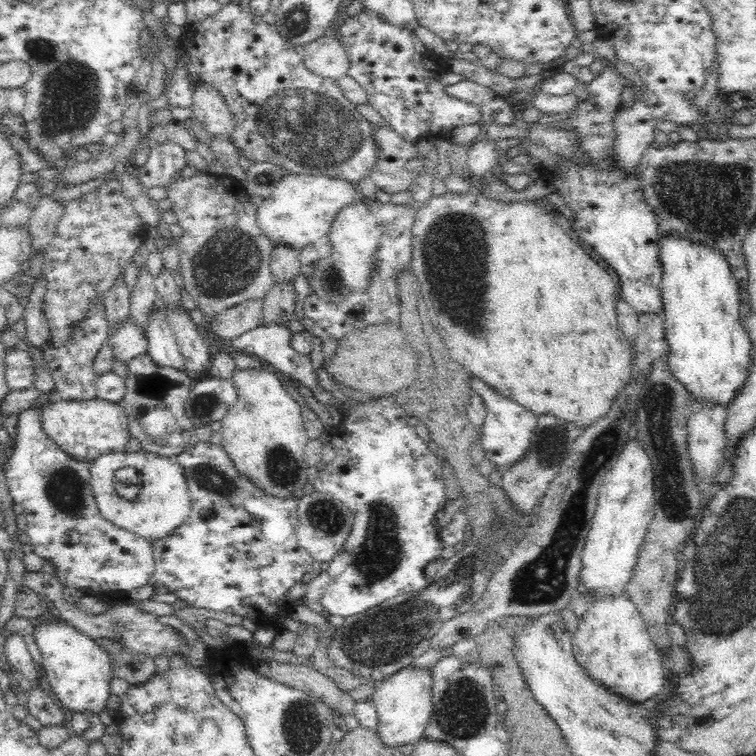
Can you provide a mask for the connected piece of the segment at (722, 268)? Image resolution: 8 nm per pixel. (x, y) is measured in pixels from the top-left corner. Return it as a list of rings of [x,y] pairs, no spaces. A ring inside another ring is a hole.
[[[660,233],[660,251],[659,259],[662,263],[662,278],[661,278],[661,293],[663,298],[663,312],[662,315],[665,318],[665,337],[667,343],[669,344],[669,353],[665,357],[667,360],[667,367],[670,369],[672,376],[682,386],[688,390],[688,393],[692,395],[692,399],[695,400],[697,404],[703,402],[703,404],[719,404],[724,408],[728,408],[728,404],[734,400],[734,398],[739,394],[740,386],[746,382],[748,374],[750,374],[750,364],[752,359],[750,359],[750,352],[752,350],[752,342],[750,337],[746,333],[742,322],[738,319],[738,308],[740,308],[740,287],[738,281],[733,278],[733,272],[728,261],[724,259],[722,251],[718,251],[712,247],[706,247],[706,245],[696,244],[695,242],[690,242],[686,240],[683,236],[679,234],[661,234]]]

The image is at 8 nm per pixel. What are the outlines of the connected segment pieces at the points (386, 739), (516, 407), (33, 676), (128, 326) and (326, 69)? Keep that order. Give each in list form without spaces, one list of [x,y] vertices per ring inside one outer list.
[[[410,666],[400,670],[396,675],[376,682],[375,692],[371,700],[377,710],[378,737],[382,745],[398,749],[405,744],[416,744],[430,722],[433,709],[432,669],[414,670]]]
[[[471,376],[469,386],[478,393],[485,403],[486,417],[483,422],[481,433],[481,446],[488,459],[495,468],[505,469],[518,464],[530,450],[532,436],[536,432],[537,416],[527,408],[510,399],[498,395],[483,380]]]
[[[18,634],[10,636],[5,641],[3,652],[6,654],[10,665],[16,671],[22,673],[29,680],[32,687],[36,687],[41,669],[33,662],[23,637]]]
[[[128,316],[116,328],[116,332],[108,338],[112,347],[115,362],[128,362],[138,355],[147,354],[147,336],[145,331],[138,328]]]
[[[332,32],[326,34],[310,44],[306,44],[304,52],[304,67],[320,77],[339,81],[348,75],[350,57],[342,41]]]

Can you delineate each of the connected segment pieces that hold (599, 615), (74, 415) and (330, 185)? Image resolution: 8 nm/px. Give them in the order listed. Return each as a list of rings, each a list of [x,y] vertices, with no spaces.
[[[627,594],[594,601],[573,633],[573,652],[578,665],[600,686],[638,704],[651,702],[664,688],[667,674],[659,648],[648,633],[636,605]]]
[[[55,396],[40,409],[42,430],[72,458],[93,461],[108,452],[124,452],[131,436],[129,418],[118,403],[102,398],[88,401],[62,401]]]
[[[286,174],[275,185],[274,193],[257,205],[257,223],[261,231],[276,246],[288,246],[298,252],[324,238],[336,215],[349,204],[363,201],[358,188],[346,180],[322,174]]]

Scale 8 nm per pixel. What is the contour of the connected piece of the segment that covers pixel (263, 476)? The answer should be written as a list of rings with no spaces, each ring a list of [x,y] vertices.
[[[262,362],[259,370],[236,368],[231,379],[238,389],[238,401],[219,420],[221,445],[236,470],[261,488],[264,494],[274,498],[293,496],[299,499],[307,482],[309,465],[303,454],[309,438],[303,425],[301,406],[284,391],[283,384],[288,378]]]

